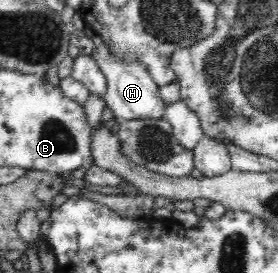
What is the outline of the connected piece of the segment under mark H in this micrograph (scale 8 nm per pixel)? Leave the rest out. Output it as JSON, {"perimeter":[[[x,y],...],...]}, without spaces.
{"perimeter":[[[103,43],[100,48],[96,48],[95,62],[98,64],[100,71],[106,77],[108,90],[104,101],[108,108],[112,109],[117,120],[132,120],[140,118],[164,118],[165,103],[160,96],[159,85],[150,76],[146,66],[142,63],[132,62],[125,64],[122,54],[111,54],[111,51]]]}

